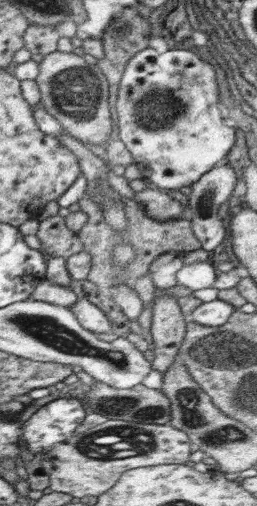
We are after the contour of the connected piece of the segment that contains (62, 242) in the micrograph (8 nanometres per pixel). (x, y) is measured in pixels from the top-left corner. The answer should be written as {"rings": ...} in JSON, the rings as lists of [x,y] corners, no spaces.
{"rings":[[[60,215],[50,216],[39,222],[39,229],[35,235],[42,244],[41,251],[47,257],[68,258],[83,250],[77,232],[69,229],[65,224],[65,218]]]}

